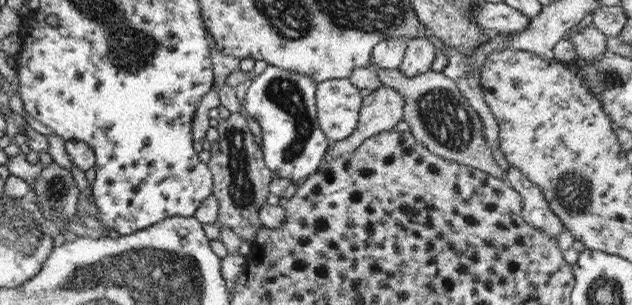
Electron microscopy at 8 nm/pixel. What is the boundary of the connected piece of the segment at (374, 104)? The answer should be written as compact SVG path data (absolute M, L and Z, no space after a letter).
M380 86L362 98L358 124L343 140L333 142L325 161L339 158L355 150L366 138L381 131L389 131L402 120L402 98L388 86Z

